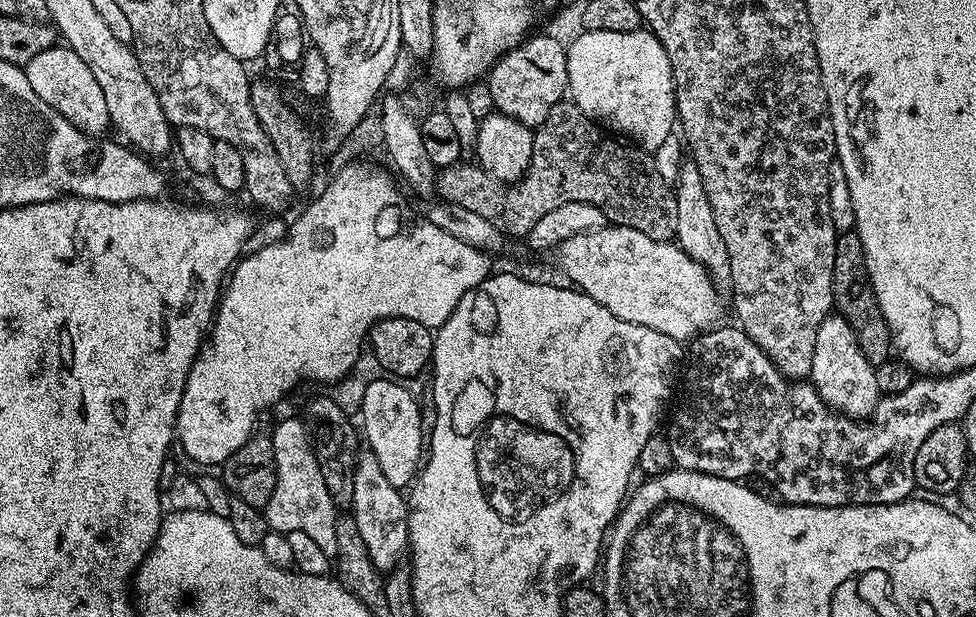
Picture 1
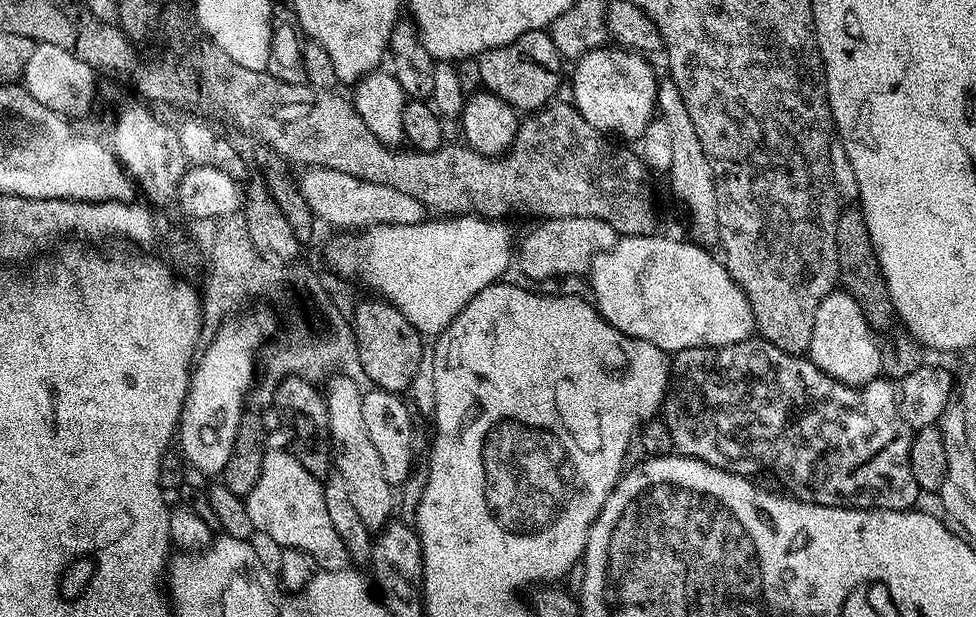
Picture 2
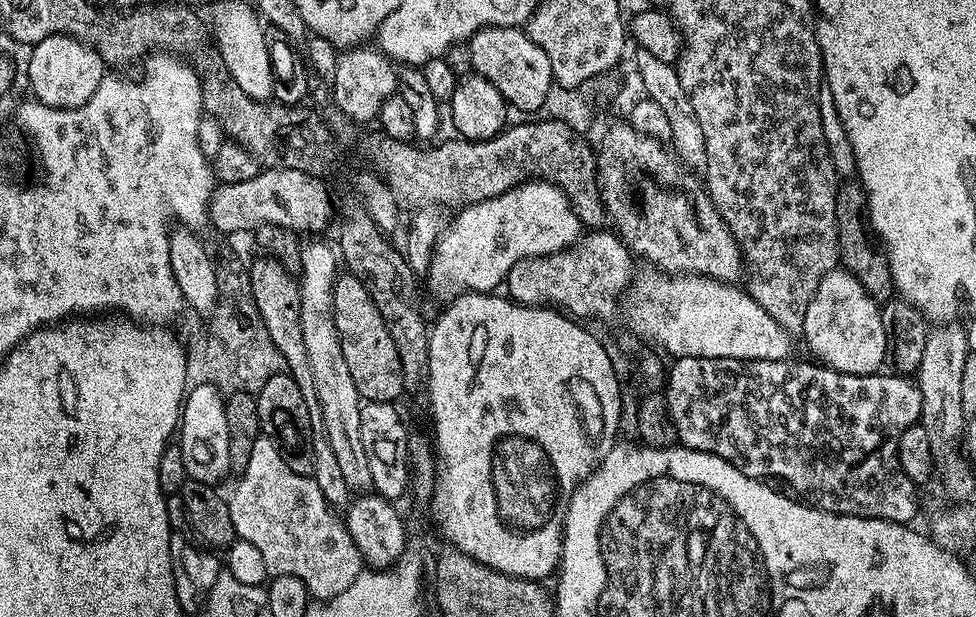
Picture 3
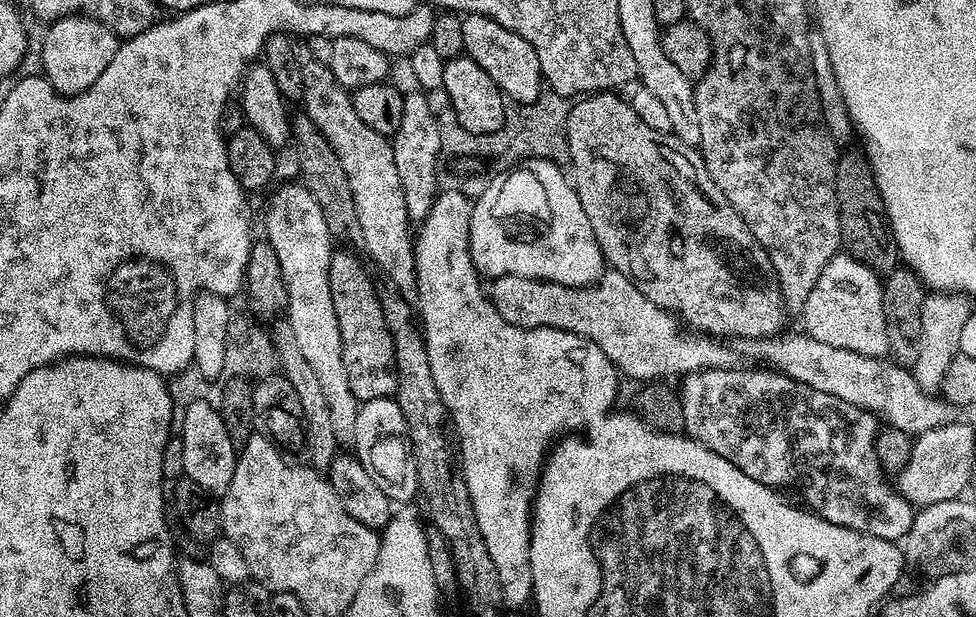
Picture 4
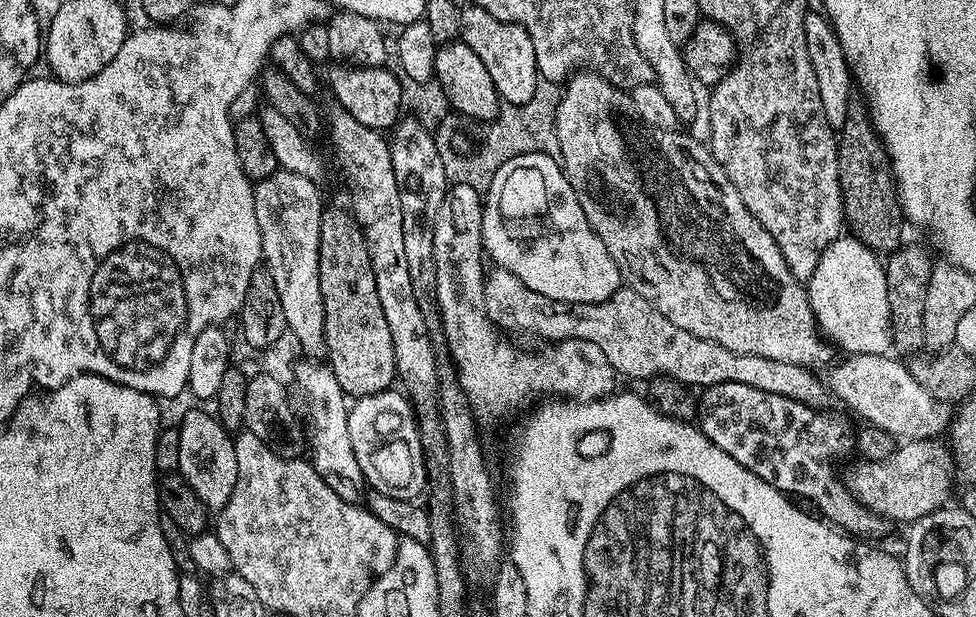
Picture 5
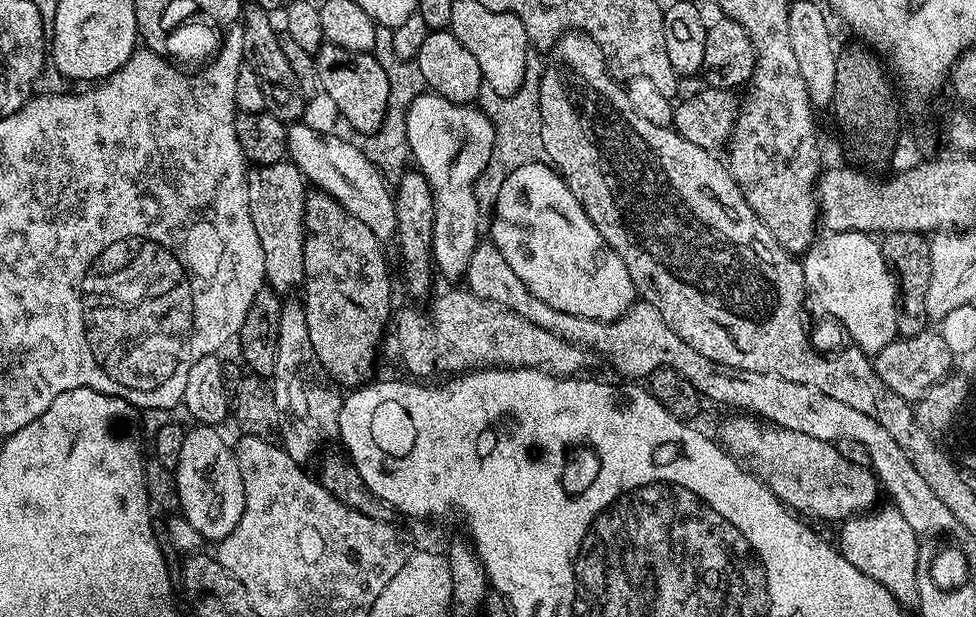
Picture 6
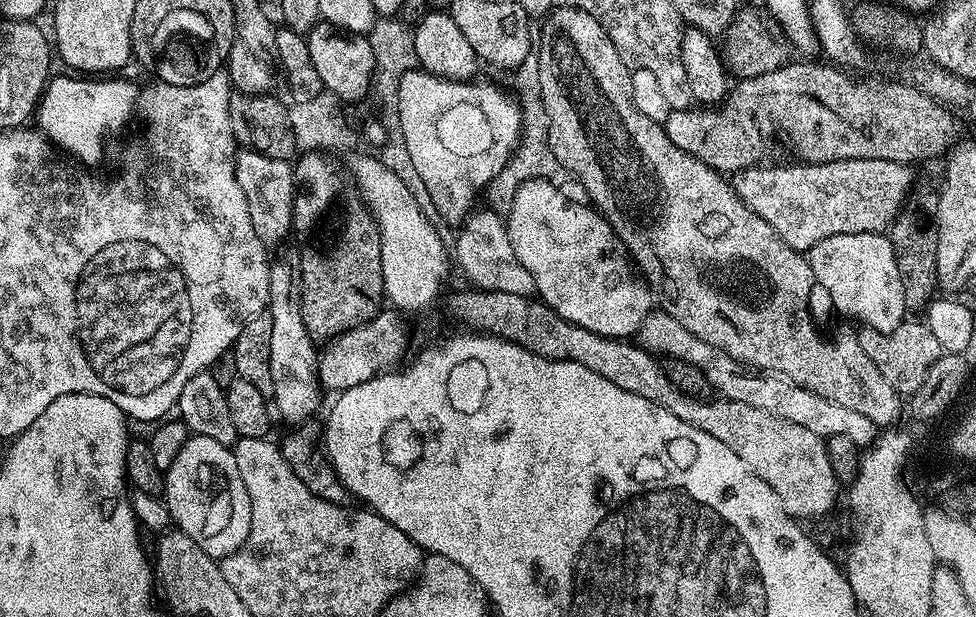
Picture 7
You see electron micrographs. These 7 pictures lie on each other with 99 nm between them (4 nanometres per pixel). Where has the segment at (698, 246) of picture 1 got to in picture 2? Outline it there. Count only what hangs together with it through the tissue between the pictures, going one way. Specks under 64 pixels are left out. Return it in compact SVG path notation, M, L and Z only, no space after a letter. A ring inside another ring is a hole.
M664 78L656 86L656 111L659 119L666 122L670 130L672 155L666 179L672 183L672 192L678 203L688 215L688 232L695 243L701 246L712 246L719 241L718 230L718 194L714 186L714 170L710 170L710 158L702 150L702 138L698 138L698 129L690 119L690 110L682 102L682 90L671 78Z

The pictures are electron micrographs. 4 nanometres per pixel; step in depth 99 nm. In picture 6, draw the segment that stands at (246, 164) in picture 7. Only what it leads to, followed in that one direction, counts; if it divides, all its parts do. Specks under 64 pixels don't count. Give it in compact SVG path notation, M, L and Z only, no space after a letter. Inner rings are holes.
M287 159L270 166L256 166L248 173L248 197L250 218L254 218L254 230L258 230L258 242L262 242L262 254L266 262L264 275L276 292L288 294L291 288L299 289L304 283L304 207L310 191L304 176Z

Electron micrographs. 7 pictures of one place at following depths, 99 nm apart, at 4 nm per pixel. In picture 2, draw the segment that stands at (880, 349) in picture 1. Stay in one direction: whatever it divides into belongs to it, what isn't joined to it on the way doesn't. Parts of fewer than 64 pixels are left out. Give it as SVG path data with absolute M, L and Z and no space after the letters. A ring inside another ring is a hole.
M848 206L841 211L836 223L836 245L838 246L839 283L843 291L850 293L854 302L862 310L866 322L877 334L888 332L892 323L897 323L896 307L890 298L890 290L886 286L886 278L880 269L874 246L870 242L870 230L866 230L864 214L859 207Z

